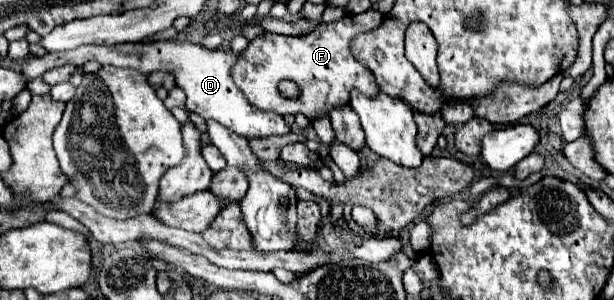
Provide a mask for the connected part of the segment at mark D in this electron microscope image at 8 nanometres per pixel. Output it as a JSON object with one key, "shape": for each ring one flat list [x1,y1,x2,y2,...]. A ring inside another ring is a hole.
{"shape":[[163,40,163,42,153,42,153,44,143,44,143,42,135,42,135,44,115,44,115,46,79,46,75,50,67,50,67,52,51,52,45,54,41,58,31,58,23,64,21,74,25,76,25,80,33,80,39,78,41,74,45,74,51,68,59,68,65,64,73,64,73,66,83,66,87,60,97,60,99,64,111,64,111,66,123,66,123,68,133,68,139,70,141,74,151,74,155,70,169,70,175,74,177,78,177,86,185,90,187,94,187,110,195,112,199,116,203,116,205,120,213,118,219,124,227,126,229,130,245,136,245,138,263,138,263,136,271,136,271,134,289,134,291,126,283,120,283,116,275,114,275,112,267,112,267,110,259,110,257,106,251,106,245,98,245,94,235,86,233,78,231,78,231,70,237,62,239,54,231,52,231,50,205,50,199,44,191,44,187,40,183,42,171,42,171,40]]}

